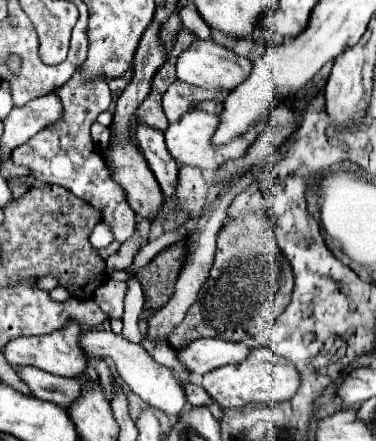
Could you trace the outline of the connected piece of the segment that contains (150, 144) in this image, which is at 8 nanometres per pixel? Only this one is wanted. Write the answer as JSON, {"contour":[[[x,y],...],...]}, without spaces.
{"contour":[[[138,122],[136,124],[136,138],[138,138],[142,154],[148,160],[148,166],[154,172],[154,176],[156,176],[162,192],[166,194],[166,198],[176,196],[178,164],[166,148],[164,134],[160,130],[152,130],[152,128],[144,126],[142,122]]]}

